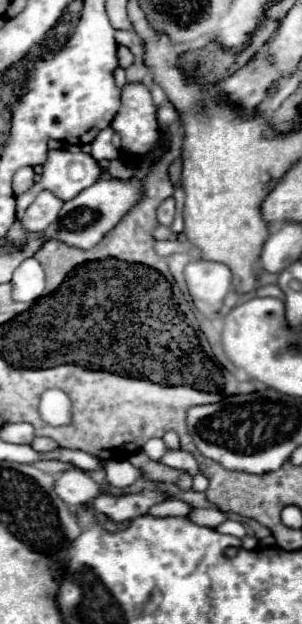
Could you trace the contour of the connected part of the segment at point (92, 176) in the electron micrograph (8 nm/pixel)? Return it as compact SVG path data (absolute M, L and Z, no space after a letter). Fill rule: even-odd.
M49 150L47 152L47 160L43 164L43 172L41 172L41 180L35 183L27 192L17 196L16 198L16 217L21 220L27 208L35 200L42 190L51 190L55 192L55 196L59 196L61 200L71 200L71 196L77 196L83 188L89 188L91 184L95 184L101 178L103 170L99 166L99 162L85 152L69 152L69 150Z

